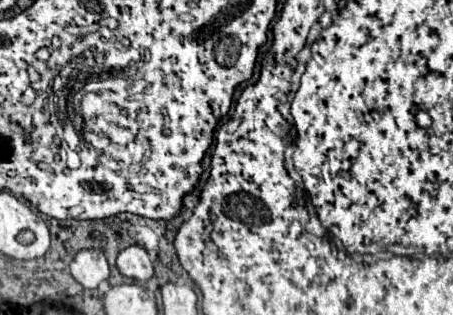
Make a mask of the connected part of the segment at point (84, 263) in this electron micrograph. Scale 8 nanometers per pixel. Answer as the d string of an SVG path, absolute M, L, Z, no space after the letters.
M83 249L69 265L71 275L85 289L97 289L99 283L109 279L109 265L99 249Z

